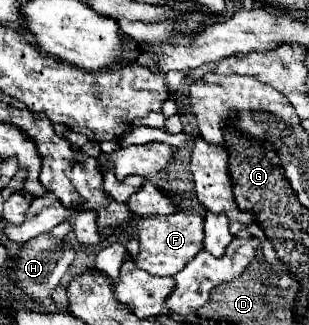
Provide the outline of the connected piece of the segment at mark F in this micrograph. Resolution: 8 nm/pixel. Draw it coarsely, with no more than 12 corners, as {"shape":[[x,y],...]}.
{"shape":[[193,209],[137,223],[135,267],[175,275],[203,249]]}

